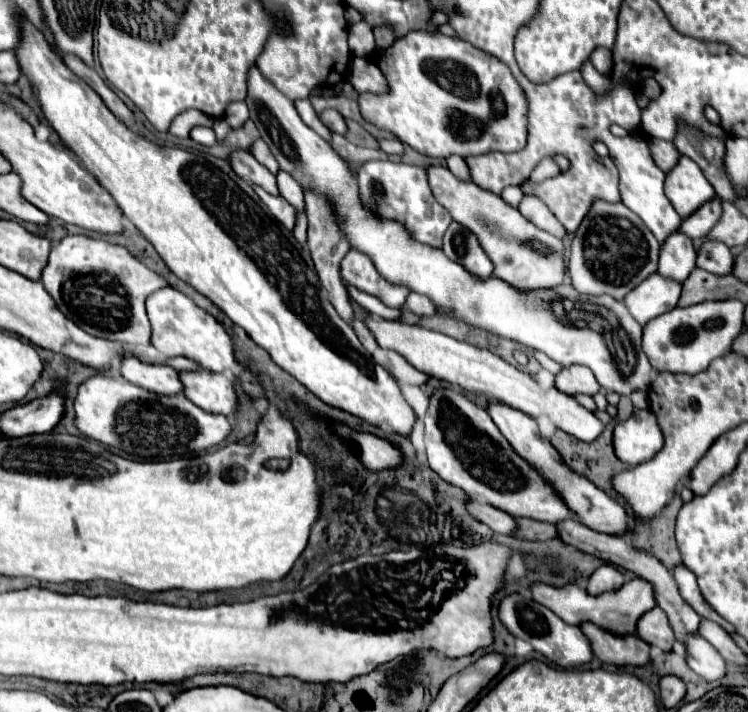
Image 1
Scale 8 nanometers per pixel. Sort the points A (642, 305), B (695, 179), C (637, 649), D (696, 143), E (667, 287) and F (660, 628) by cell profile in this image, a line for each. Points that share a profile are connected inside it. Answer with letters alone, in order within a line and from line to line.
A E
B
C
D
F

